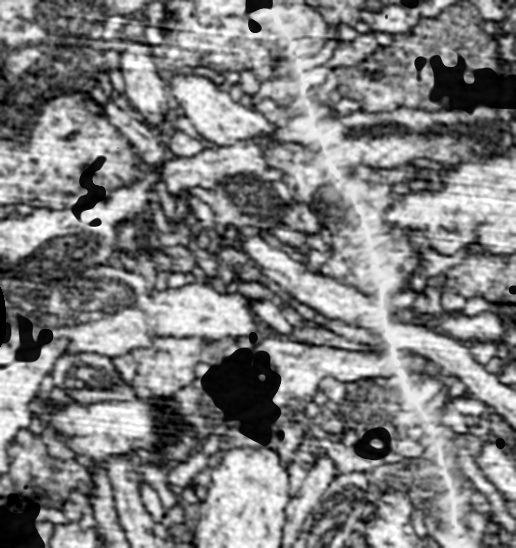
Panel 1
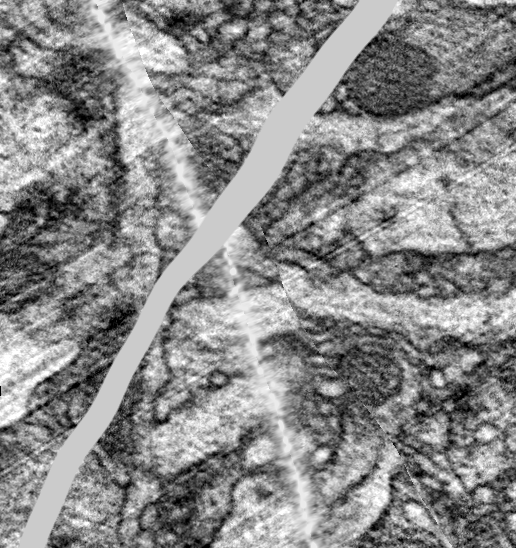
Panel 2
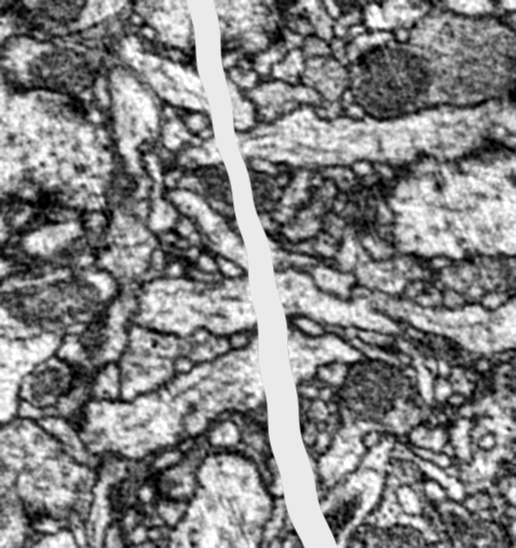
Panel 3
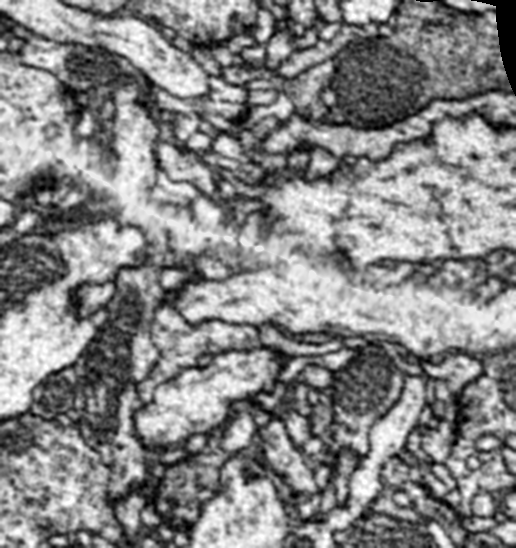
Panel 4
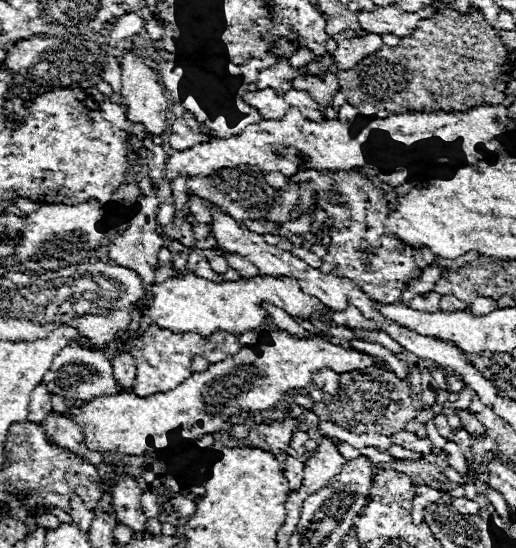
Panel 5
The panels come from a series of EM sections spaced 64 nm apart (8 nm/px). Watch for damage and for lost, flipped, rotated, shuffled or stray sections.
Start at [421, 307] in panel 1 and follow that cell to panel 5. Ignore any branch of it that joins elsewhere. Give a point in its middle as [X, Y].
[431, 303]

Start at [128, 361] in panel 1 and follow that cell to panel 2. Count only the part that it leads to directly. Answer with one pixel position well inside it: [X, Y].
[143, 413]

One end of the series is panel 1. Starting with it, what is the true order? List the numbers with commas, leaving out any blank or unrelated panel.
1, 5, 3, 2, 4

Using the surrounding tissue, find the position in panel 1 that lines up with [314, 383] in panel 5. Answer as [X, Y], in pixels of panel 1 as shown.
[316, 388]

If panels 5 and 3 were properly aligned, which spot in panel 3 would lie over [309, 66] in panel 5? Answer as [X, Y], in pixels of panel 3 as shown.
[319, 64]

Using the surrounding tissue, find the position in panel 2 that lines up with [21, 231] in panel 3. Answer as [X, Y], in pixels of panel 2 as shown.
[34, 242]

